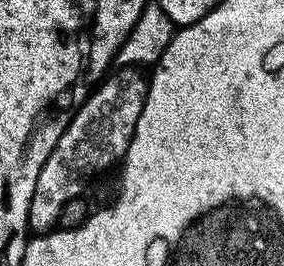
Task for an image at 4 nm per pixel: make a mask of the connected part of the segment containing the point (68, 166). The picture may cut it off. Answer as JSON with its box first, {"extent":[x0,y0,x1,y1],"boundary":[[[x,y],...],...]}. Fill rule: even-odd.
{"extent":[27,67,149,234],"boundary":[[[139,67],[116,68],[85,99],[83,106],[75,110],[69,127],[65,127],[61,139],[57,139],[57,147],[53,147],[49,159],[45,159],[41,175],[37,175],[37,187],[33,187],[27,220],[32,234],[52,232],[58,226],[61,207],[69,203],[69,199],[83,197],[95,173],[103,173],[114,165],[116,168],[122,162],[133,139],[137,119],[141,119],[141,107],[145,107],[149,81],[143,73]]]}

